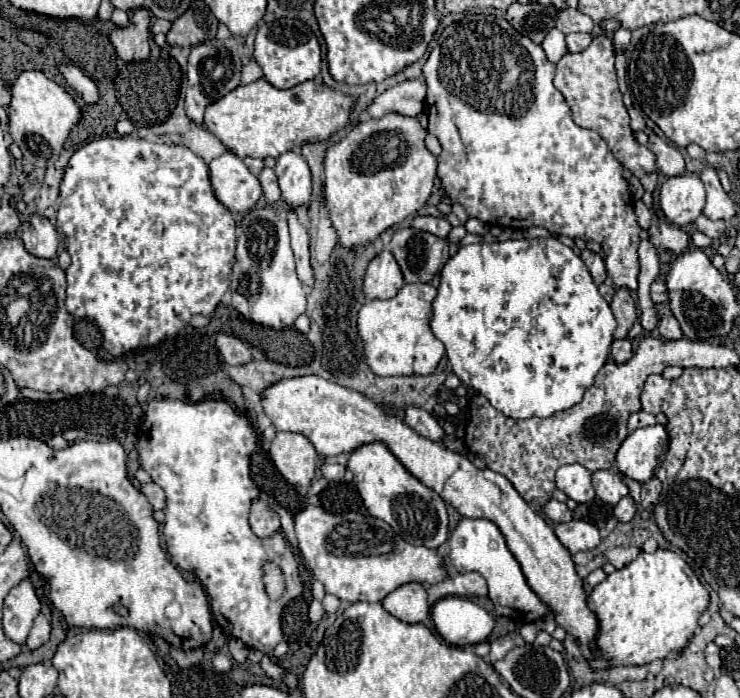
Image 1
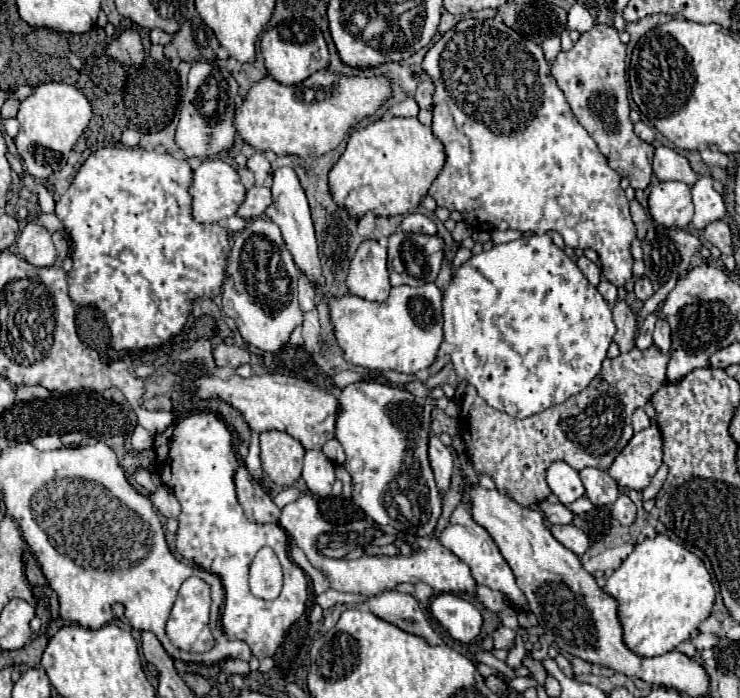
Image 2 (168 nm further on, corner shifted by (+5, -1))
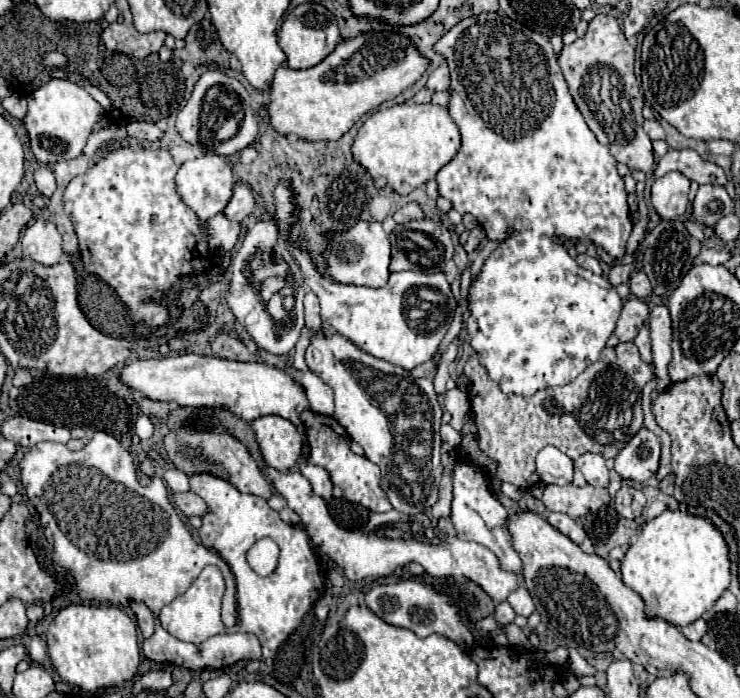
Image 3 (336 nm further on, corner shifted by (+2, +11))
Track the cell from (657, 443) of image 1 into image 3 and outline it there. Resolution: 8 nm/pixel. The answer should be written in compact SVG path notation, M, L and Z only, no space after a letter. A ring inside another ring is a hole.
M641 428L633 440L617 454L615 470L621 478L645 484L651 476L657 474L659 468L659 438Z

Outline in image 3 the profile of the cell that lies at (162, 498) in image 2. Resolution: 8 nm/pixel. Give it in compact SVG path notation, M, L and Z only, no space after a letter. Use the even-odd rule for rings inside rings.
M183 492L183 494L175 494L175 504L177 508L185 514L185 516L205 516L209 512L207 504L203 498L199 498L193 492Z

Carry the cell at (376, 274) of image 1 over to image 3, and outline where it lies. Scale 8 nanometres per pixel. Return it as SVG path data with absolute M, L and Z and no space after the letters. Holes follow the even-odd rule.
M359 220L355 226L345 232L329 232L329 242L325 248L327 276L339 284L355 284L381 288L389 278L389 236L385 234L381 222L363 222Z

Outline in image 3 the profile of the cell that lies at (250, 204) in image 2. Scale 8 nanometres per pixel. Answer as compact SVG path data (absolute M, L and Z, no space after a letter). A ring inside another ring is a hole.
M237 182L233 186L233 198L229 200L229 204L225 206L223 214L233 220L233 222L241 222L255 206L255 196L253 196L253 190L243 184L243 182Z

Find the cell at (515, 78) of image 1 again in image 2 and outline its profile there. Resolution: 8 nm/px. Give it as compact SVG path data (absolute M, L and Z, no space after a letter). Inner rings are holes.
M464 18L454 28L450 28L424 56L422 62L424 72L432 78L436 92L434 92L434 120L432 120L432 132L442 142L446 162L442 172L436 176L436 180L430 186L430 196L438 202L438 206L444 206L448 210L458 210L464 216L464 222L470 224L474 230L520 230L520 232L534 232L544 234L548 230L556 230L562 234L566 246L570 248L592 248L600 256L602 276L612 282L614 286L626 286L632 280L632 264L634 258L630 254L630 242L636 238L636 226L630 216L629 201L626 200L625 192L620 188L620 174L614 172L606 156L598 150L596 142L588 136L588 132L578 124L578 120L572 116L570 106L556 86L556 80L550 72L550 64L544 58L544 52L538 44L518 36L512 28L508 28L500 18L490 20L478 20L478 18Z

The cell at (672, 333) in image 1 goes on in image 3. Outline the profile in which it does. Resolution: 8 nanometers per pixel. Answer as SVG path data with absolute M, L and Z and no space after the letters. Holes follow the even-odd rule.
M655 306L649 316L651 330L651 346L653 346L653 366L659 378L657 388L663 390L671 384L667 376L667 364L671 360L671 318L667 306Z

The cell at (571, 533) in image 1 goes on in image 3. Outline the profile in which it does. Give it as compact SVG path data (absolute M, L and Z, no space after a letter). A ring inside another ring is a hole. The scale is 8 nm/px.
M551 512L551 514L547 514L547 522L549 522L555 530L559 530L561 534L569 536L575 544L581 544L581 542L587 538L583 526L581 526L579 522L575 522L575 520L571 520L571 518L565 516L565 514L553 514L553 512Z

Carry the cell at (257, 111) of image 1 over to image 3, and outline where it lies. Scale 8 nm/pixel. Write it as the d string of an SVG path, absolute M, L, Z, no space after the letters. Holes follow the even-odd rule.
M367 32L357 34L349 40L343 40L321 64L307 68L307 70L293 70L287 66L281 66L275 72L271 90L269 90L269 116L271 116L271 128L275 128L279 134L291 134L301 136L303 140L339 140L359 118L363 118L367 112L379 108L383 102L393 100L403 90L413 86L423 72L429 68L431 60L425 58L413 42L397 32Z

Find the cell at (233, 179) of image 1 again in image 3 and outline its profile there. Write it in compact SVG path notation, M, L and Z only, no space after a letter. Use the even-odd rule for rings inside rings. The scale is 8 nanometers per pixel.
M205 154L201 158L185 162L175 176L175 184L177 184L179 198L197 214L199 220L205 222L205 220L213 218L215 214L219 214L225 208L225 204L231 200L235 176L233 176L233 170L231 170L229 162L225 160L225 156Z

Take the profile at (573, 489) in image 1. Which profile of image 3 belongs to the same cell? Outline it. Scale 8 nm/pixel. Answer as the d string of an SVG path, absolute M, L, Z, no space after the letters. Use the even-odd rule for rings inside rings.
M545 446L537 454L537 474L543 484L569 484L573 480L573 460L555 446Z

